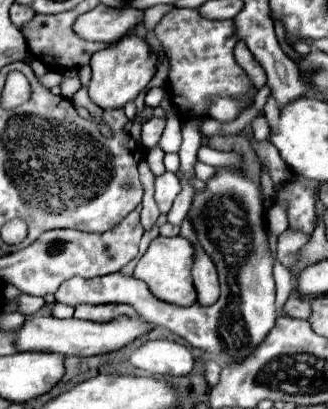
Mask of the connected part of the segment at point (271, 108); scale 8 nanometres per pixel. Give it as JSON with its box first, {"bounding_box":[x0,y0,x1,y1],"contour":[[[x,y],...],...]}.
{"bounding_box":[263,96,279,130],"contour":[[[269,96],[267,104],[265,104],[265,108],[263,108],[263,114],[265,114],[267,122],[269,122],[269,128],[271,128],[271,130],[275,130],[275,122],[277,122],[277,118],[279,118],[279,108],[277,108],[277,104],[275,104],[273,96]]]}

